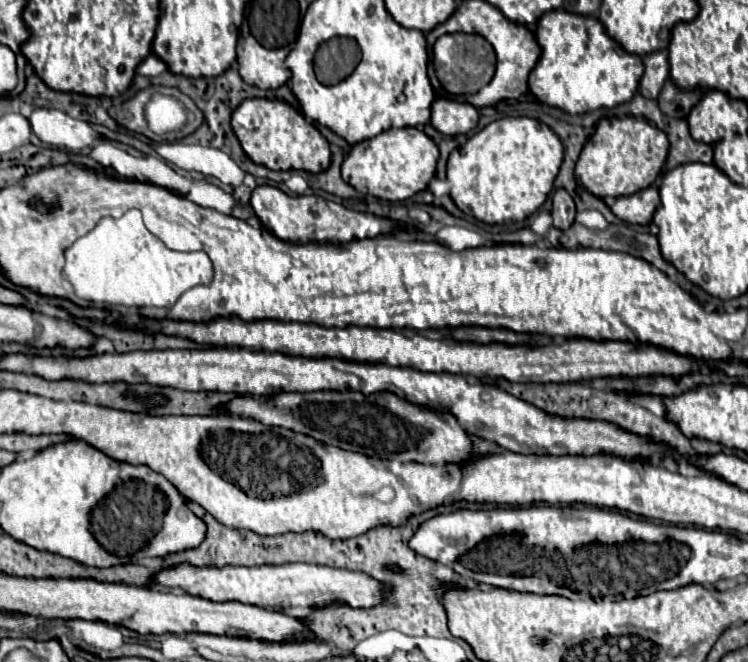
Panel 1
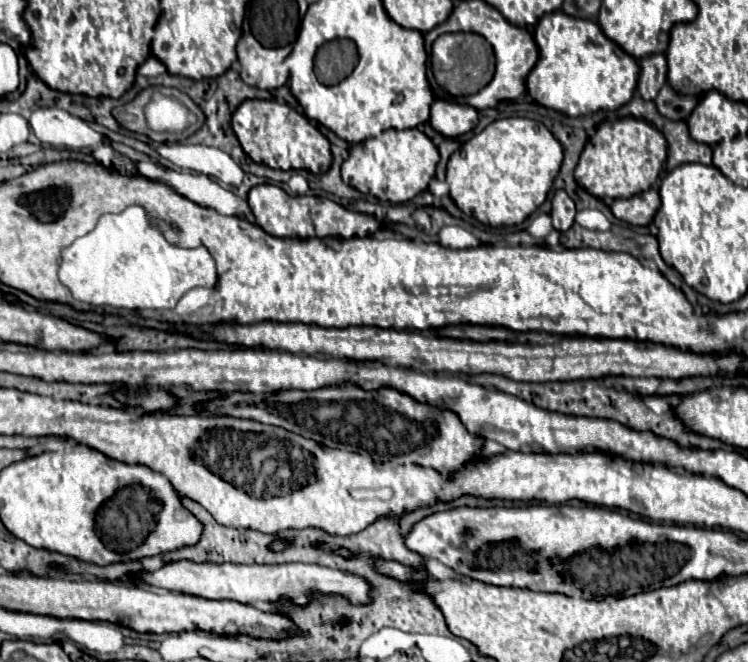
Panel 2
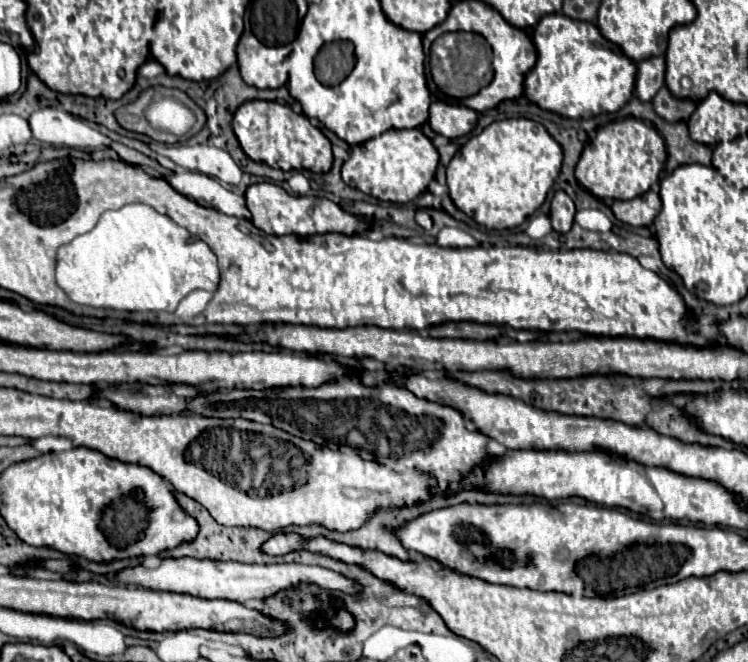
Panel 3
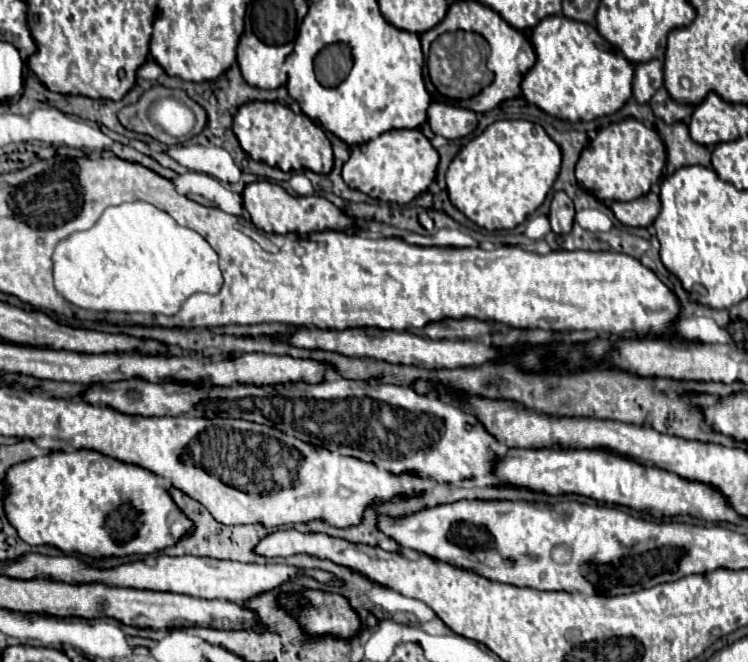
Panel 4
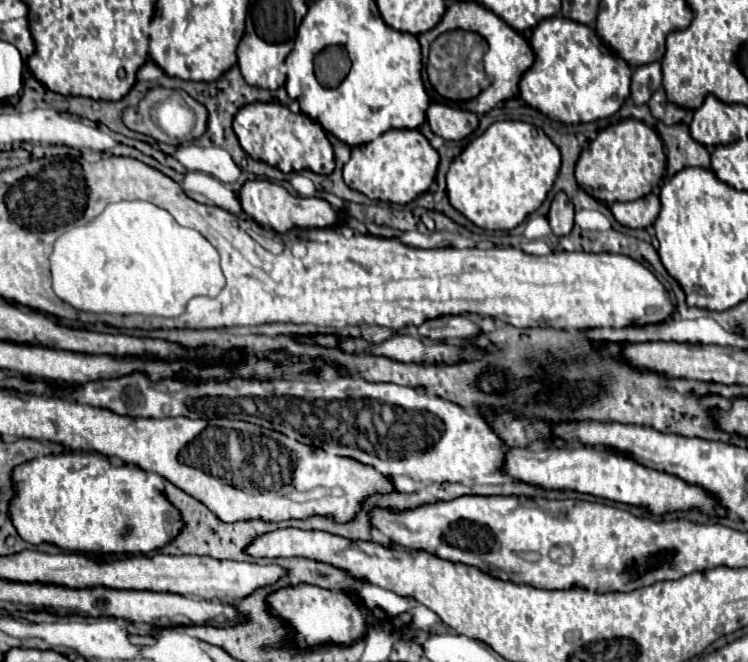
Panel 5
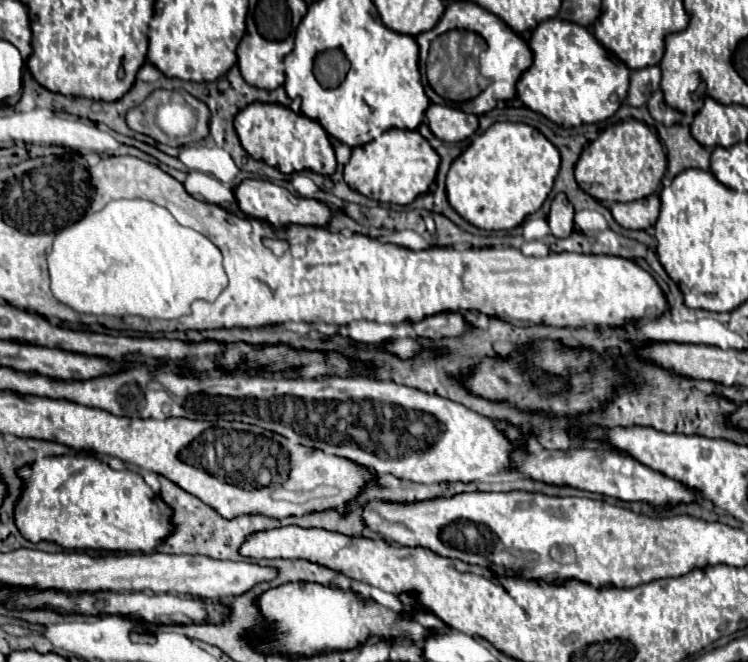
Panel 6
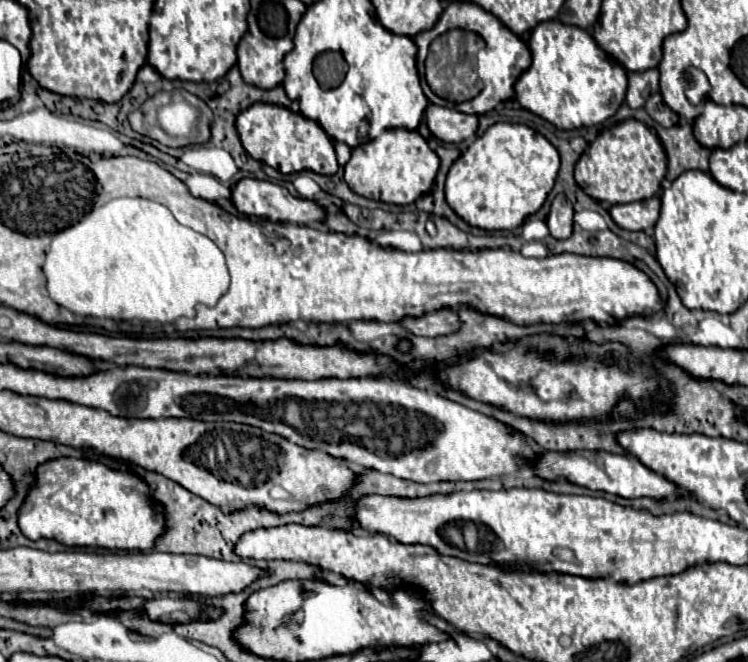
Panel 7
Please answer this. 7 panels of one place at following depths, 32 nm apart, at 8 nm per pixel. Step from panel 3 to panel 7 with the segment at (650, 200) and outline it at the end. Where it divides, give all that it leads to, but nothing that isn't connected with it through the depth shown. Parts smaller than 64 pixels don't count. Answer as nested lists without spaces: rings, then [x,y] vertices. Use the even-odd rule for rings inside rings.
[[[652,196],[630,204],[614,204],[610,208],[614,222],[624,230],[648,230],[656,224],[660,214],[660,198]]]

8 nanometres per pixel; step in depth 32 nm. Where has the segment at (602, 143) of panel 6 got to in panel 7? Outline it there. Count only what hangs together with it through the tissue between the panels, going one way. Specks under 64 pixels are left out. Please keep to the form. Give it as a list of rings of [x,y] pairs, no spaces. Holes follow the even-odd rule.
[[[630,118],[624,122],[618,122],[616,126],[604,130],[590,146],[588,146],[588,154],[584,150],[584,154],[580,156],[578,164],[576,164],[576,182],[578,186],[592,196],[594,200],[600,202],[610,202],[610,204],[626,204],[626,202],[636,202],[636,200],[644,200],[650,198],[654,194],[658,194],[660,190],[660,182],[666,174],[666,152],[662,148],[662,142],[658,140],[658,136],[642,122]]]

